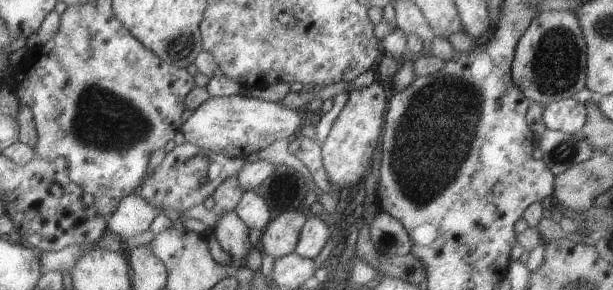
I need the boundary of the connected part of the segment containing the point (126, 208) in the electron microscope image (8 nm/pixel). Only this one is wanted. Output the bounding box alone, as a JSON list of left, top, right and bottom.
[107,193,161,242]

